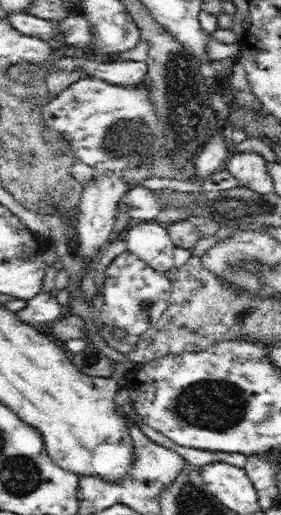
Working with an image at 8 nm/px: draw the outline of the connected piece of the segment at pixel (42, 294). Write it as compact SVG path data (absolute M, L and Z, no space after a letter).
M44 290L39 291L26 303L25 308L17 312L17 317L31 326L37 326L41 322L56 321L65 315L63 307L57 303L55 297Z

